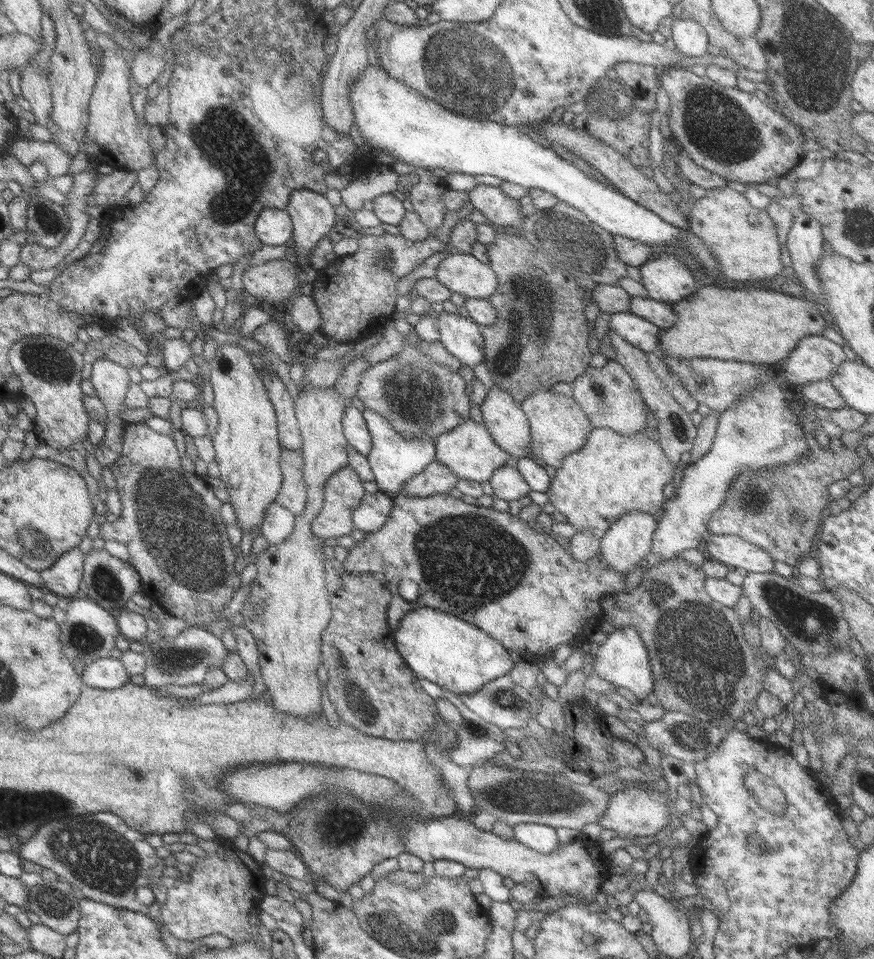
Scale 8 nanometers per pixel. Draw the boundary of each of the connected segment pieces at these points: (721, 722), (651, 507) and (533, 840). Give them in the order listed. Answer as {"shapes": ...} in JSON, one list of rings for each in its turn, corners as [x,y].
{"shapes":[[[[674,557],[648,568],[633,591],[604,596],[598,607],[604,612],[604,618],[616,628],[632,627],[639,632],[649,654],[654,680],[652,692],[660,701],[660,707],[712,723],[727,733],[735,729],[736,721],[742,720],[744,714],[755,708],[755,700],[764,690],[762,679],[770,667],[766,667],[760,659],[762,648],[754,648],[745,641],[743,624],[733,609],[718,604],[708,596],[705,579],[699,566]]],[[[593,428],[586,444],[578,451],[563,458],[560,468],[556,469],[554,479],[550,480],[546,492],[550,504],[563,516],[563,521],[572,524],[576,530],[587,530],[596,538],[602,538],[613,522],[631,512],[645,512],[658,517],[668,499],[663,495],[664,486],[678,480],[679,473],[669,458],[662,452],[654,438],[648,437],[646,430],[631,436],[622,436],[605,428]]],[[[520,824],[512,827],[512,830],[514,841],[540,854],[554,852],[559,847],[557,832],[554,828],[540,824]]]]}

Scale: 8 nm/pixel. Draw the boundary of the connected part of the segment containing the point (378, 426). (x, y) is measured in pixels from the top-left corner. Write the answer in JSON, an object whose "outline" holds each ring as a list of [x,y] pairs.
{"outline":[[[365,409],[363,415],[371,436],[371,451],[366,458],[371,466],[374,482],[382,493],[397,495],[402,492],[406,482],[435,461],[435,440],[426,435],[416,438],[403,437],[380,413]]]}

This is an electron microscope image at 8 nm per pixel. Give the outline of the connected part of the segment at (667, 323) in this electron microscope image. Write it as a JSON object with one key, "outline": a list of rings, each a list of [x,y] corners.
{"outline":[[[631,297],[631,313],[655,324],[660,330],[672,328],[677,321],[676,313],[669,303],[642,297]]]}

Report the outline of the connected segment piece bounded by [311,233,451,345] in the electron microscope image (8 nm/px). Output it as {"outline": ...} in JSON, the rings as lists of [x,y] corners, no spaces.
{"outline":[[[382,234],[382,236],[362,235],[358,240],[358,250],[351,256],[330,258],[329,263],[318,270],[313,284],[311,297],[319,310],[320,333],[332,344],[357,343],[371,337],[377,331],[382,330],[385,324],[395,314],[395,302],[397,295],[397,282],[409,275],[418,265],[437,252],[443,252],[445,248],[451,248],[450,244],[443,245],[436,236],[428,236],[420,242],[406,241],[401,235]]]}

